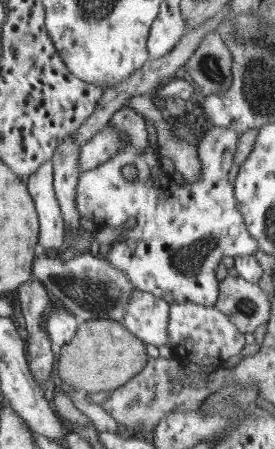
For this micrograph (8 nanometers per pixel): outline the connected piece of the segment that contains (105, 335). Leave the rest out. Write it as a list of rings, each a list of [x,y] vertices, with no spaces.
[[[112,319],[86,321],[77,337],[61,350],[60,384],[68,383],[90,394],[122,388],[148,366],[148,346],[144,340],[132,334],[124,322]]]

